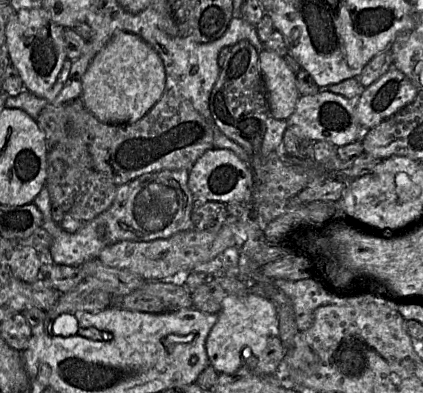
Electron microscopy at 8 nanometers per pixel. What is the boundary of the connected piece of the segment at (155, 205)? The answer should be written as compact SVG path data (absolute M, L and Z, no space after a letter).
M164 170L142 175L131 182L118 186L112 205L77 232L70 233L54 222L51 215L51 198L44 185L33 203L42 214L42 228L52 237L50 252L55 264L80 266L98 258L101 251L120 241L148 242L167 239L193 229L191 219L194 196L188 187L189 170Z

